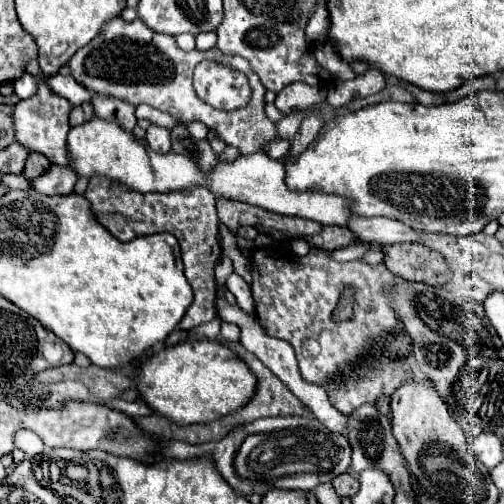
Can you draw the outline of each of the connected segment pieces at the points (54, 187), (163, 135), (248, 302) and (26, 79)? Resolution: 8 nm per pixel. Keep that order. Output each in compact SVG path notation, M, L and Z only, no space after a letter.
M51 165L49 171L45 171L39 179L33 179L33 191L39 191L43 195L67 195L73 191L73 185L77 181L77 173L73 167L61 167Z
M151 125L147 129L147 139L149 147L157 153L169 153L171 151L171 133L169 129L165 127L159 127L159 125Z
M231 273L227 277L227 289L235 295L237 303L247 311L247 313L253 313L255 311L255 303L253 303L253 297L251 297L251 289L249 285L237 275L237 273Z
M23 73L23 77L19 77L15 83L15 93L21 97L21 99L27 99L31 95L35 95L35 87L37 87L37 79L29 73Z

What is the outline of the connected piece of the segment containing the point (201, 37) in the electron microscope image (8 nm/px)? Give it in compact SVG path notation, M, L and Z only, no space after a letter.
M211 31L211 33L199 33L197 35L197 49L199 51L205 51L205 49L211 49L211 47L215 47L217 43L215 43L215 31Z

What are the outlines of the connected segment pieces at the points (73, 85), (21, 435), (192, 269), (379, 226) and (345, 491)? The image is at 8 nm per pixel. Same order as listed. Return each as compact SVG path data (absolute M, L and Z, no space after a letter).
M53 75L53 77L49 77L47 85L49 85L57 95L65 97L71 105L89 103L89 99L91 99L91 93L89 93L83 85L79 85L71 75L67 75L67 77L63 77L63 75Z
M21 429L17 431L17 437L15 437L15 443L21 451L25 451L27 457L35 457L35 455L41 455L45 451L45 445L43 441L29 429Z
M91 175L85 191L97 219L113 233L119 241L131 241L135 237L153 233L171 233L181 245L185 263L185 277L195 289L195 299L179 323L179 329L189 331L197 325L209 323L215 317L215 277L213 269L221 257L219 245L219 219L215 209L215 195L205 187L191 187L169 193L139 193L127 185L113 183L107 177Z
M353 217L349 221L349 229L357 235L357 239L381 245L419 241L423 233L389 217Z
M343 473L343 475L337 475L337 477L333 479L333 489L337 491L337 495L351 499L351 497L359 491L359 481L357 481L353 475Z

